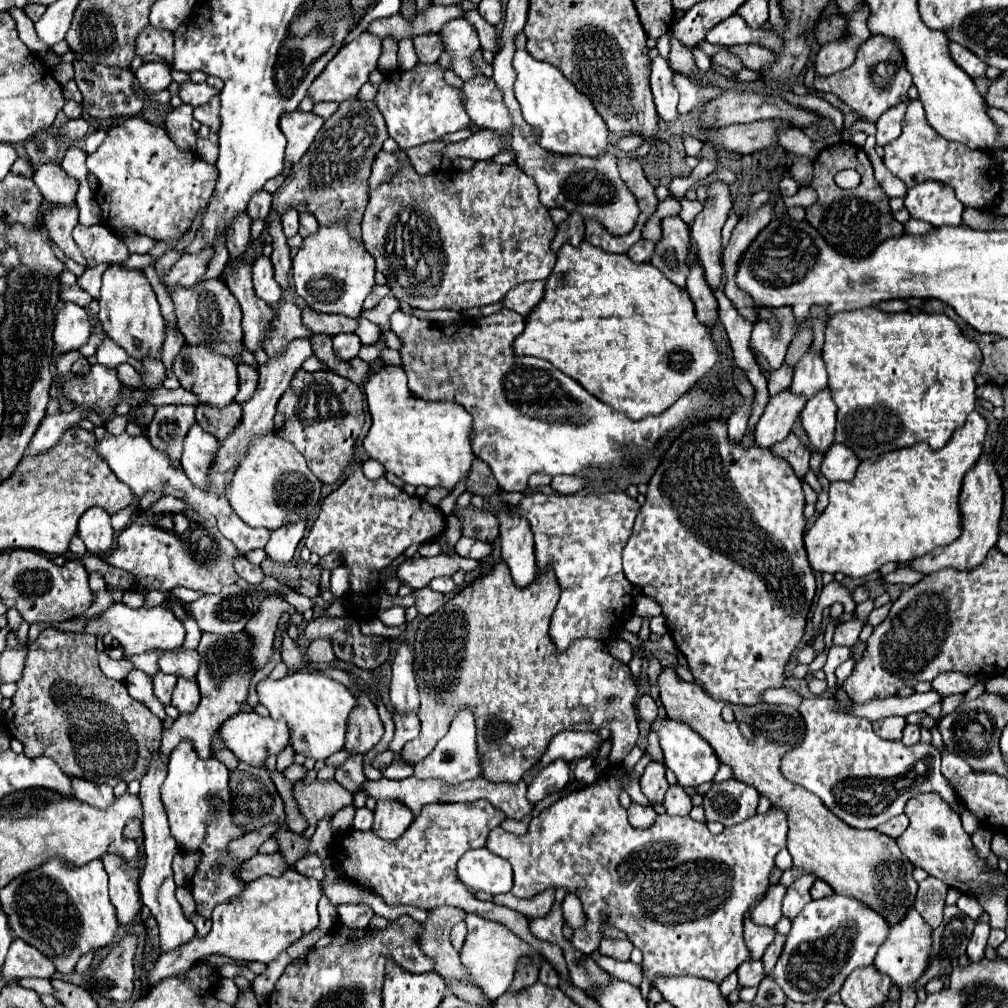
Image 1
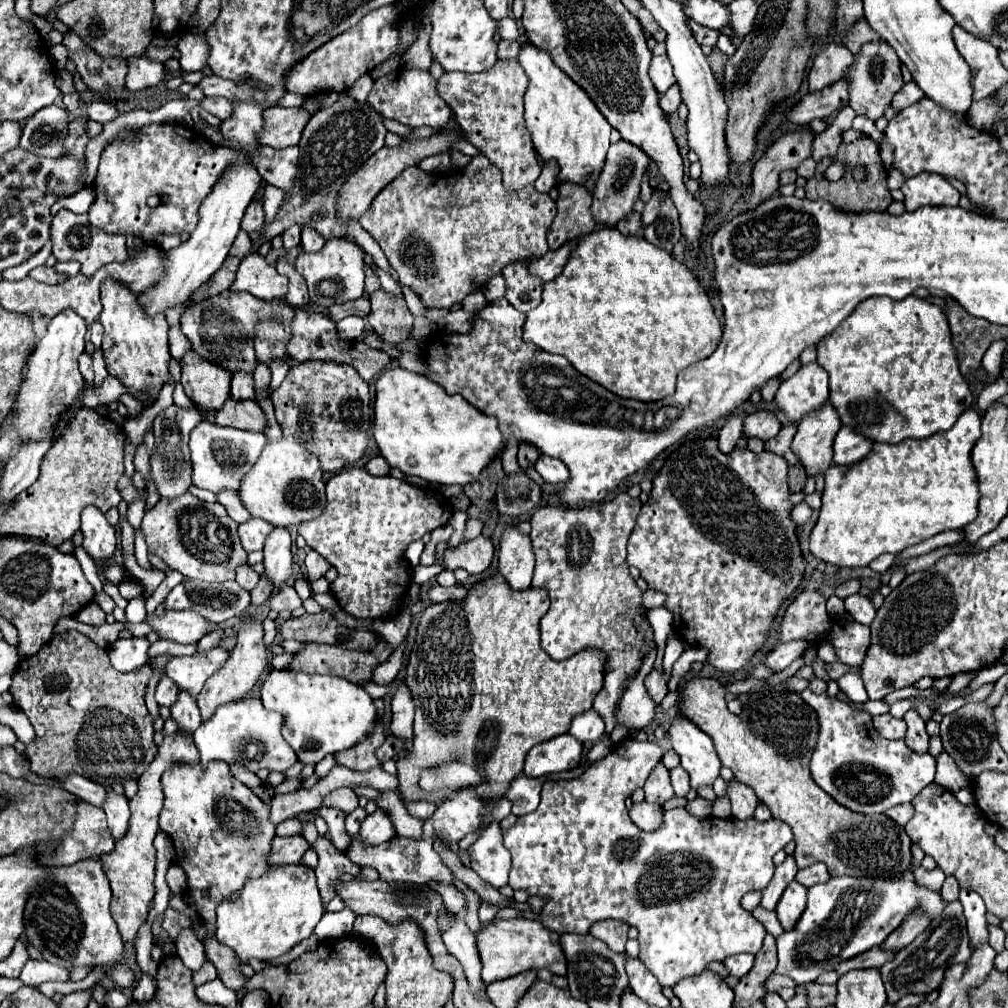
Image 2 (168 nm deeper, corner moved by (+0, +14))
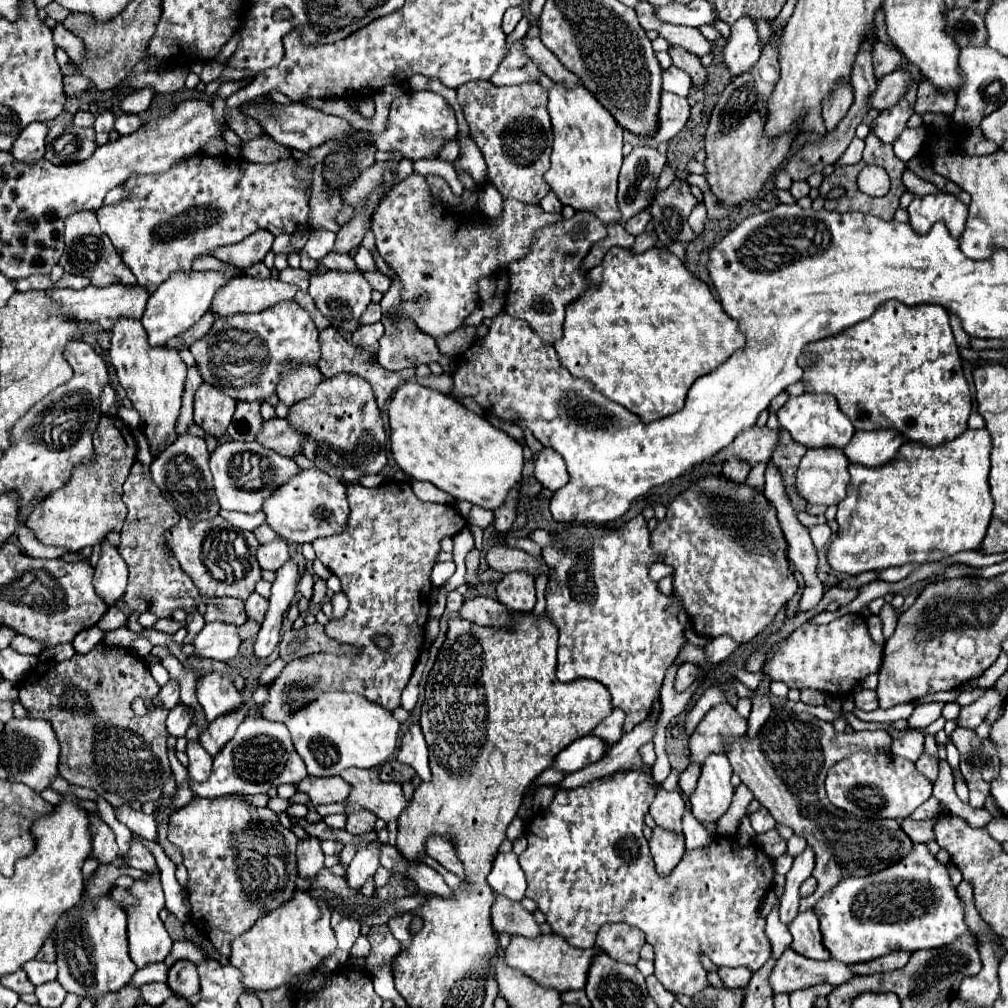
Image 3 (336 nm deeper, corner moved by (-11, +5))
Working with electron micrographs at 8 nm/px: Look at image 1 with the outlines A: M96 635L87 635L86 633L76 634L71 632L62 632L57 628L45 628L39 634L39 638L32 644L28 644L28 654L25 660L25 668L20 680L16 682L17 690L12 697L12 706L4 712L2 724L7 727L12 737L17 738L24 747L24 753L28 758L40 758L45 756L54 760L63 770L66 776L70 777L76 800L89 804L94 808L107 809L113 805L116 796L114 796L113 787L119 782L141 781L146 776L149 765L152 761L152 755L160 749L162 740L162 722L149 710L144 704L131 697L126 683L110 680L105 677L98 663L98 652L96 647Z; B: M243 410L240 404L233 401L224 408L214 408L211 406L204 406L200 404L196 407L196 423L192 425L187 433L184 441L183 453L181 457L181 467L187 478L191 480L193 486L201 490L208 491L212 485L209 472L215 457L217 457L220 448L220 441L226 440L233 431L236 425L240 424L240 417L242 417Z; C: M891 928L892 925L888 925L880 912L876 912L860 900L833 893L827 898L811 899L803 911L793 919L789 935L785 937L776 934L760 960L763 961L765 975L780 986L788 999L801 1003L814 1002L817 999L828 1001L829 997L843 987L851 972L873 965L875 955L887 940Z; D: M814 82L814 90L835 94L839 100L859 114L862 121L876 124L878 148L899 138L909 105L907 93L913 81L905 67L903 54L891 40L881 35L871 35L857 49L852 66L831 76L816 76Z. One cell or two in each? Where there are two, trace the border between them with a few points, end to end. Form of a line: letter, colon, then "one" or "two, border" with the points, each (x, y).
A: two, border (70, 777), (107, 783), (112, 787)
B: two, border (196, 423), (208, 431), (220, 440)
C: two, border (786, 937), (775, 961), (774, 968), (769, 975)
D: two, border (908, 100), (892, 106), (876, 123)

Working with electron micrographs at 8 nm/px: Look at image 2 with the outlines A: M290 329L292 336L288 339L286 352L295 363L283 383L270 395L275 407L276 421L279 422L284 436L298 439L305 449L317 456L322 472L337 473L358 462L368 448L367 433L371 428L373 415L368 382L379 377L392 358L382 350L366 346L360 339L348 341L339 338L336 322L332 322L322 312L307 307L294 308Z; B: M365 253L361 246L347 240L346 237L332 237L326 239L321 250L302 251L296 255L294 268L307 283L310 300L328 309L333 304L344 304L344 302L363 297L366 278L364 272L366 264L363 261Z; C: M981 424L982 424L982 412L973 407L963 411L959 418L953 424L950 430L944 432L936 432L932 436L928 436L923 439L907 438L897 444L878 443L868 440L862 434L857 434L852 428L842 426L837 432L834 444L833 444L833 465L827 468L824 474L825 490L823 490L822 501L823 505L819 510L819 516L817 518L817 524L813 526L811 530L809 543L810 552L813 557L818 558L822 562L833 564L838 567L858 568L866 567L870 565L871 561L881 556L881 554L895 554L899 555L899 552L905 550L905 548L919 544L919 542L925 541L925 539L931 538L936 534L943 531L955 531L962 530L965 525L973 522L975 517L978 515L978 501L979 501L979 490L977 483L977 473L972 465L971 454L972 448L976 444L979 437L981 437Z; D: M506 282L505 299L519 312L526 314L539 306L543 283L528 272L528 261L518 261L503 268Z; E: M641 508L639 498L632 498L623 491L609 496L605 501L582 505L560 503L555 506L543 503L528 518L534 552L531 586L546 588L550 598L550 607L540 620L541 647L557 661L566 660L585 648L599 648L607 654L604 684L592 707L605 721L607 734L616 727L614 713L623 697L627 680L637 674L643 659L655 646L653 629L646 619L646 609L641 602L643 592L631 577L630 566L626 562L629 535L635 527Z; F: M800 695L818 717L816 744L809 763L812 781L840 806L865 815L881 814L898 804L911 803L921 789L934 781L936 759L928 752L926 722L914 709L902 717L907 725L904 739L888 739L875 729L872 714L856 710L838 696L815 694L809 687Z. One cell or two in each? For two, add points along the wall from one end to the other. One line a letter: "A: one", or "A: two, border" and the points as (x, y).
A: two, border (295, 362), (319, 359), (346, 363), (367, 383)
B: one
C: two, border (874, 443), (861, 459), (848, 465), (833, 465)
D: one
E: one
F: two, border (904, 738), (904, 741), (912, 749), (920, 752), (927, 751)

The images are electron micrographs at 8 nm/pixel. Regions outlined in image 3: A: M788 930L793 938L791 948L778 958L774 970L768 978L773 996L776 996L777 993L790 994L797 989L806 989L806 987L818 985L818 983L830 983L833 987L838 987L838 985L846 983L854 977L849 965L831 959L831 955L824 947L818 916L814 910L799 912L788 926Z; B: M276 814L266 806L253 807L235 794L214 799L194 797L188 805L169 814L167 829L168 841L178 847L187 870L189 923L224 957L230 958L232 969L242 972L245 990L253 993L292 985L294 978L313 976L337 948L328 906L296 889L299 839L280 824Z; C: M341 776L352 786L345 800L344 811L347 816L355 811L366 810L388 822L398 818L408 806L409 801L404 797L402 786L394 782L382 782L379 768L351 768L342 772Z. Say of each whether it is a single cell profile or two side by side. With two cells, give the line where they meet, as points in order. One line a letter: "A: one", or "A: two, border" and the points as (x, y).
A: two, border (791, 948), (807, 958), (816, 960), (830, 958)
B: two, border (296, 889), (288, 901), (276, 909), (265, 913), (230, 944), (230, 957)
C: one

